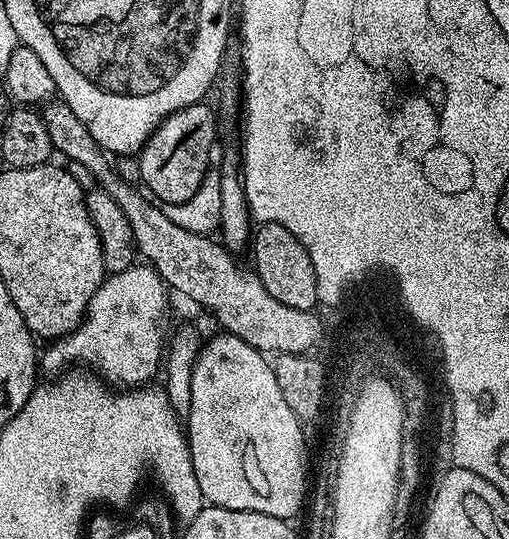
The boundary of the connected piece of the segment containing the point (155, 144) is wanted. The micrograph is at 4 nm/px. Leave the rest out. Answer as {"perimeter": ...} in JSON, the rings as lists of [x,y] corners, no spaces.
{"perimeter":[[[209,103],[183,107],[169,117],[162,117],[157,130],[141,146],[139,158],[141,157],[142,182],[140,181],[140,184],[158,202],[167,201],[169,203],[167,205],[171,207],[182,205],[199,189],[205,173],[211,168],[209,156],[213,153],[213,140],[217,137],[218,114],[215,109],[214,113]]]}

